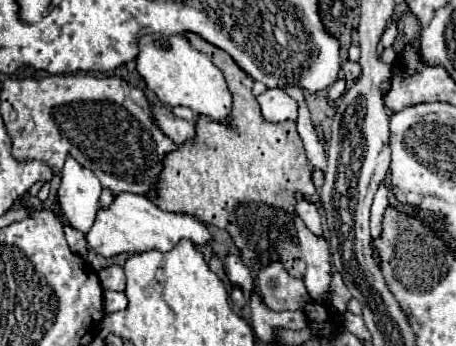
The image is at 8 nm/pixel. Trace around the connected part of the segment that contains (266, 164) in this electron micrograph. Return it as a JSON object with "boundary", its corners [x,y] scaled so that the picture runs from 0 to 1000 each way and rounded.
{"boundary":[[[428,98],[406,104],[436,150],[463,162],[467,185],[493,214],[511,272],[507,364],[485,364],[436,335],[423,410],[393,422],[362,457],[336,584],[353,607],[414,618],[445,647],[498,665],[533,746],[564,757],[559,780],[572,780],[586,757],[607,746],[643,803],[664,803],[669,757],[643,659],[651,624],[647,561],[660,555],[669,578],[691,595],[704,595],[704,572],[682,526],[682,491],[651,358],[643,347],[586,353],[550,266],[555,225],[533,208],[498,150]]]}

